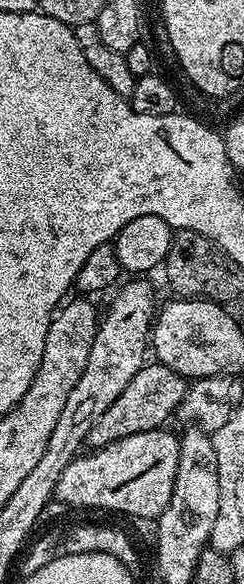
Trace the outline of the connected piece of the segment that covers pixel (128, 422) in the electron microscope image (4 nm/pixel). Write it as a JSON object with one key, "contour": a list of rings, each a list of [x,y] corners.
{"contour":[[[155,361],[143,365],[142,369],[132,377],[124,391],[120,393],[112,406],[104,411],[101,419],[89,431],[87,446],[93,450],[101,449],[126,436],[136,433],[150,432],[165,426],[170,417],[177,412],[188,390],[187,380],[179,373],[172,371],[167,365]]]}

